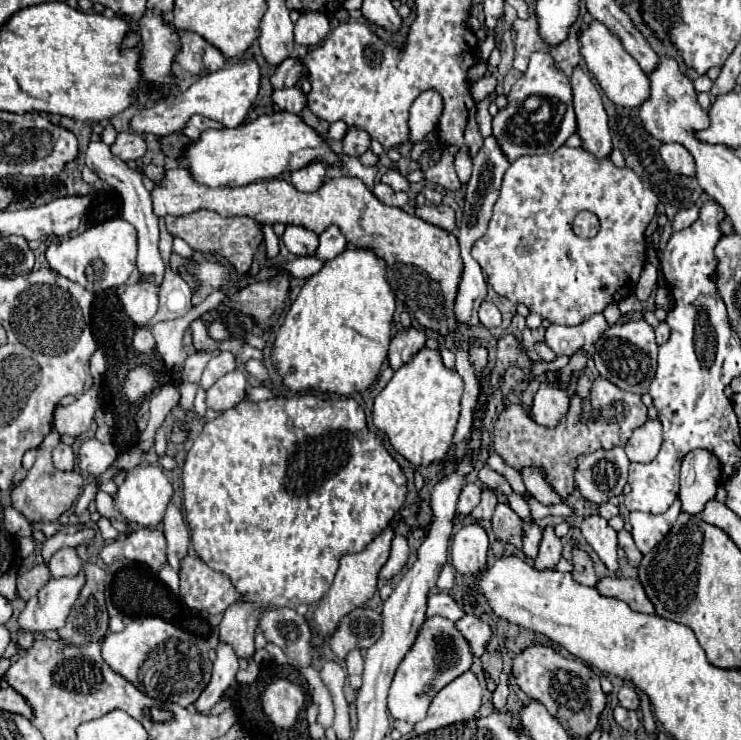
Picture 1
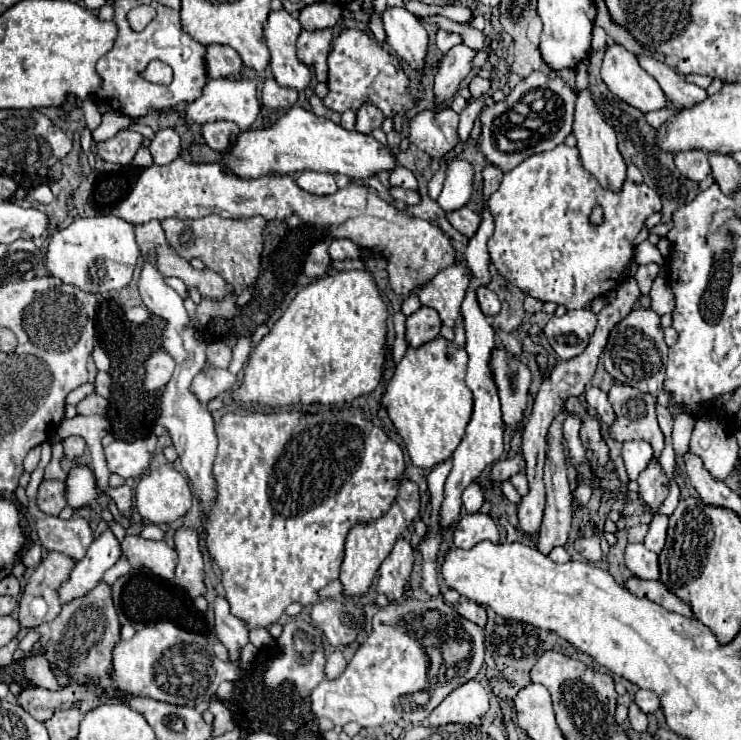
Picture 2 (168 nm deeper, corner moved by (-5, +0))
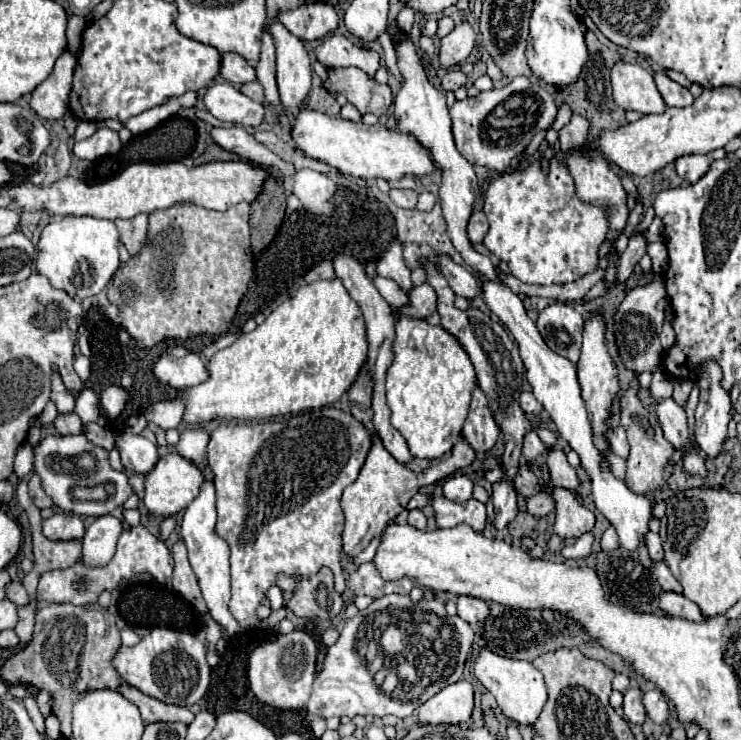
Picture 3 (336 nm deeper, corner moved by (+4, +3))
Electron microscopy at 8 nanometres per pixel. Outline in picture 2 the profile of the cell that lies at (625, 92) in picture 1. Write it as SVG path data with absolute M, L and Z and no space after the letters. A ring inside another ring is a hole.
M612 43L612 45L606 47L600 75L602 75L602 81L608 85L608 89L610 89L618 99L622 99L622 101L626 101L628 105L640 109L642 113L650 113L650 111L662 109L662 107L666 105L666 95L662 93L658 81L640 67L640 63L638 63L638 59L636 59L634 53L630 53L628 49L624 49L624 47L618 45L618 43Z

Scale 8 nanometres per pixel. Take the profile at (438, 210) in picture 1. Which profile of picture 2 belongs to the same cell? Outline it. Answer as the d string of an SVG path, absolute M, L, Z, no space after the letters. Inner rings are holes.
M462 207L462 209L456 209L452 213L446 213L446 219L464 237L472 237L476 233L478 225L480 225L480 215L474 213L474 211L470 211L468 207Z

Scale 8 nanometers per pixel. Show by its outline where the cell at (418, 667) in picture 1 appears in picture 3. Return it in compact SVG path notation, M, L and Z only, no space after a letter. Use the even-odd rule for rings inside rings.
M387 594L383 598L373 600L373 604L369 604L365 610L359 610L353 618L345 620L339 640L327 648L325 660L321 664L321 672L317 672L317 676L315 676L315 684L313 684L313 692L311 692L307 710L321 718L331 718L331 716L353 718L355 714L379 716L379 718L385 714L395 714L397 718L407 718L413 714L413 710L417 710L425 700L429 700L433 694L437 694L443 686L457 682L463 674L463 664L465 664L465 658L467 658L467 654L471 650L471 642L473 642L471 626L467 622L463 622L459 616L453 618L453 630L455 630L455 640L457 640L455 670L451 672L451 676L447 676L447 682L443 682L443 684L433 682L429 686L421 686L415 666L407 660L399 660L395 666L397 678L399 678L397 688L391 694L385 694L381 690L381 686L377 684L375 672L371 670L371 664L367 660L367 654L363 654L363 648L373 644L373 646L381 648L385 658L391 658L391 660L401 658L399 654L403 654L407 648L407 632L401 626L401 612L415 612L415 610L419 610L419 604L411 602L409 596Z

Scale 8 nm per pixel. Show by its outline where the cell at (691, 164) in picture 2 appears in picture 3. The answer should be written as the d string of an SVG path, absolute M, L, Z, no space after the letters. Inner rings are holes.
M691 154L691 156L681 156L675 160L677 166L677 174L687 180L687 182L697 182L699 178L705 176L705 172L709 170L709 158L701 156L701 154Z

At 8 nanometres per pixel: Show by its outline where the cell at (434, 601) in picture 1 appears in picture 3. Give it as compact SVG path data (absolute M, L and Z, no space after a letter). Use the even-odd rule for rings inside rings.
M459 596L457 600L457 612L459 612L459 618L469 622L469 624L475 624L475 622L481 622L489 616L489 604L481 598L473 598L473 596Z

